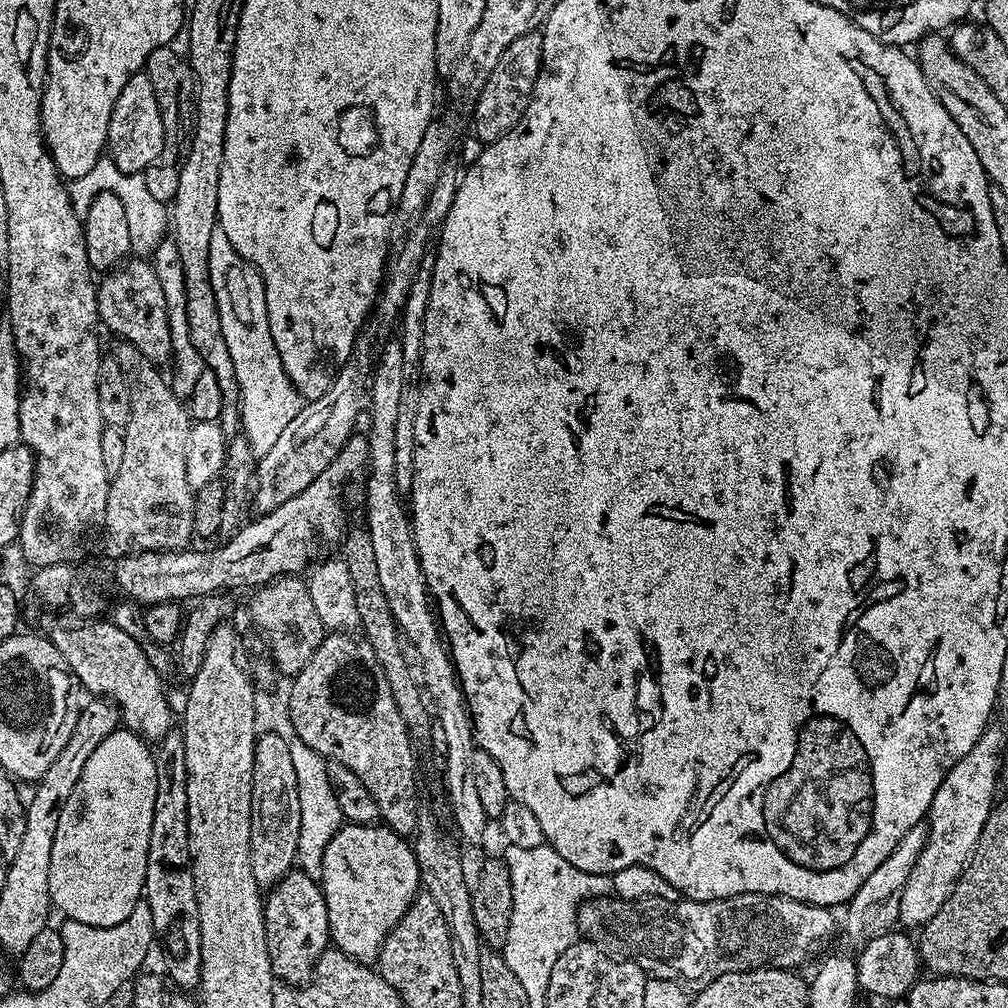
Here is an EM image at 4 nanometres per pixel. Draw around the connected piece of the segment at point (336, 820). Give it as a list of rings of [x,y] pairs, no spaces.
[[[298,739],[291,741],[290,754],[293,755],[294,774],[298,777],[298,802],[302,806],[302,822],[296,855],[302,871],[316,878],[320,875],[320,863],[326,846],[340,828],[342,817],[338,810],[338,798],[334,798],[334,790],[330,790],[330,778],[326,778],[325,757]]]

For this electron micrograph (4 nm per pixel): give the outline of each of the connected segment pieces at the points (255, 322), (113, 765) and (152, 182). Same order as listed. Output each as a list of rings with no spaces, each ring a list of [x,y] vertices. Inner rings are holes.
[[[217,226],[210,234],[210,286],[218,302],[218,318],[222,318],[222,336],[234,362],[240,386],[240,426],[257,458],[278,443],[282,430],[302,407],[300,391],[290,382],[278,354],[278,346],[270,334],[270,318],[266,306],[264,283],[256,267],[245,262],[230,246],[226,230]]]
[[[117,730],[109,734],[90,754],[90,758],[86,758],[80,781],[76,783],[75,797],[68,800],[66,806],[62,806],[62,818],[58,818],[58,834],[54,834],[54,850],[50,850],[50,894],[53,905],[57,909],[60,907],[65,912],[63,915],[67,919],[77,920],[86,926],[94,926],[95,928],[109,928],[110,926],[118,926],[127,916],[131,916],[136,905],[141,903],[144,879],[146,878],[147,848],[150,846],[151,823],[154,822],[157,782],[156,757],[153,749],[148,749],[143,743],[147,744],[132,730]]]
[[[169,47],[154,50],[154,54],[150,54],[150,58],[145,62],[143,71],[148,73],[150,86],[154,86],[154,98],[158,98],[162,126],[164,127],[164,145],[162,154],[158,154],[158,158],[154,158],[154,162],[150,162],[150,166],[146,166],[142,175],[146,182],[146,190],[150,190],[150,195],[153,198],[158,198],[158,202],[167,205],[169,202],[175,201],[178,194],[180,165],[183,164],[192,141],[192,125],[196,107],[196,80],[192,76],[192,67],[189,66],[187,59],[174,54]]]

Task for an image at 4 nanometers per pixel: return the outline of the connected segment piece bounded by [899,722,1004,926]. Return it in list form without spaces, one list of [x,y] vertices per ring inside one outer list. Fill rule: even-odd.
[[[994,722],[989,723],[984,728],[978,742],[974,742],[970,754],[963,756],[952,769],[942,778],[938,790],[932,799],[932,805],[928,807],[926,817],[926,831],[928,837],[914,862],[914,870],[910,870],[910,878],[902,890],[900,899],[900,919],[899,923],[916,924],[922,926],[942,910],[942,902],[950,898],[958,878],[964,873],[964,865],[972,857],[974,846],[982,834],[982,826],[986,826],[986,818],[992,813],[994,799],[992,800],[992,791],[998,788],[998,773],[1002,763],[1000,751],[1004,748],[1004,732]]]

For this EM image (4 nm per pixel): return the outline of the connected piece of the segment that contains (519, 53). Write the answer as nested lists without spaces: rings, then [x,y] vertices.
[[[539,31],[527,32],[522,34],[522,38],[514,38],[514,42],[506,46],[502,59],[498,66],[494,66],[490,78],[486,78],[486,86],[482,86],[479,98],[474,101],[476,113],[472,116],[476,123],[474,134],[485,144],[492,144],[502,138],[511,128],[518,126],[518,122],[524,117],[542,66],[543,42],[544,37]]]

